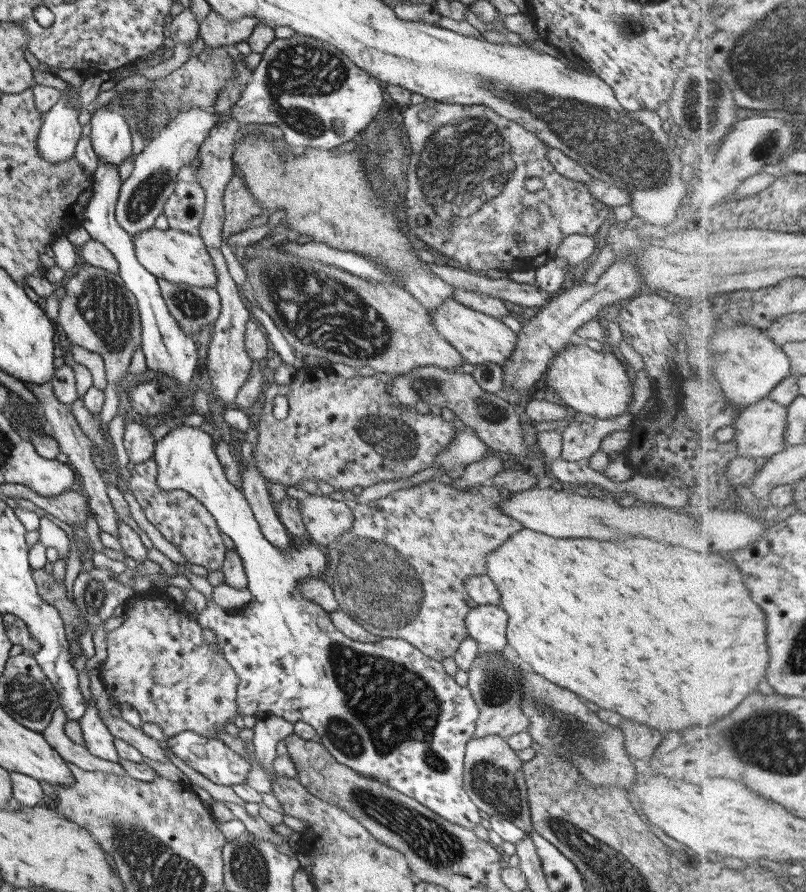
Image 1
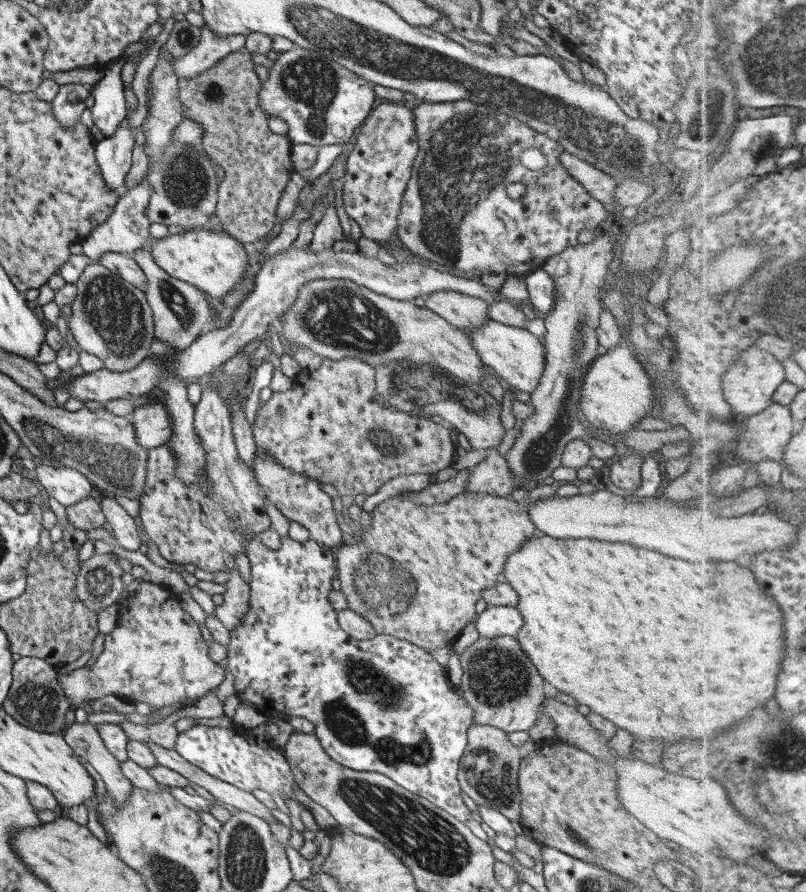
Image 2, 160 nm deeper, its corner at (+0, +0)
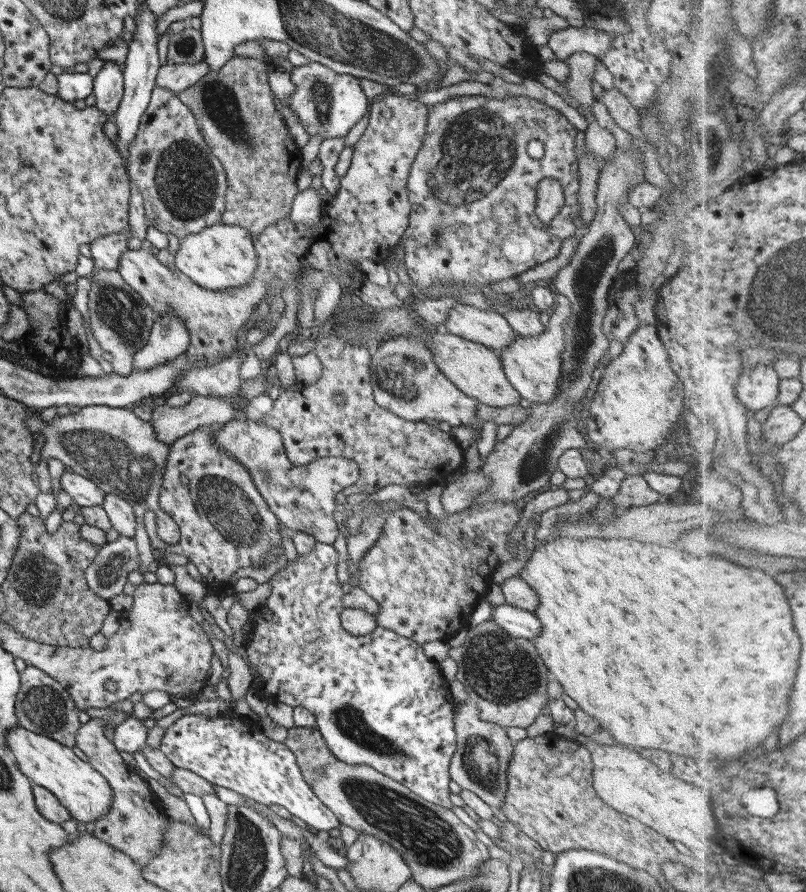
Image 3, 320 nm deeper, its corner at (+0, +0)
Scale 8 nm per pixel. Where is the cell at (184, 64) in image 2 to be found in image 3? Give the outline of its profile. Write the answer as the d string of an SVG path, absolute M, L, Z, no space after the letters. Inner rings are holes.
M204 58L195 64L161 65L156 72L154 87L179 92L189 89L208 73Z

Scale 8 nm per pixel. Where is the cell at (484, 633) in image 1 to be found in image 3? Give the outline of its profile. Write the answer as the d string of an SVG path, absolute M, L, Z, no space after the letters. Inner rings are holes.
M507 604L495 606L489 619L493 619L509 636L533 640L541 632L541 623L535 614Z

